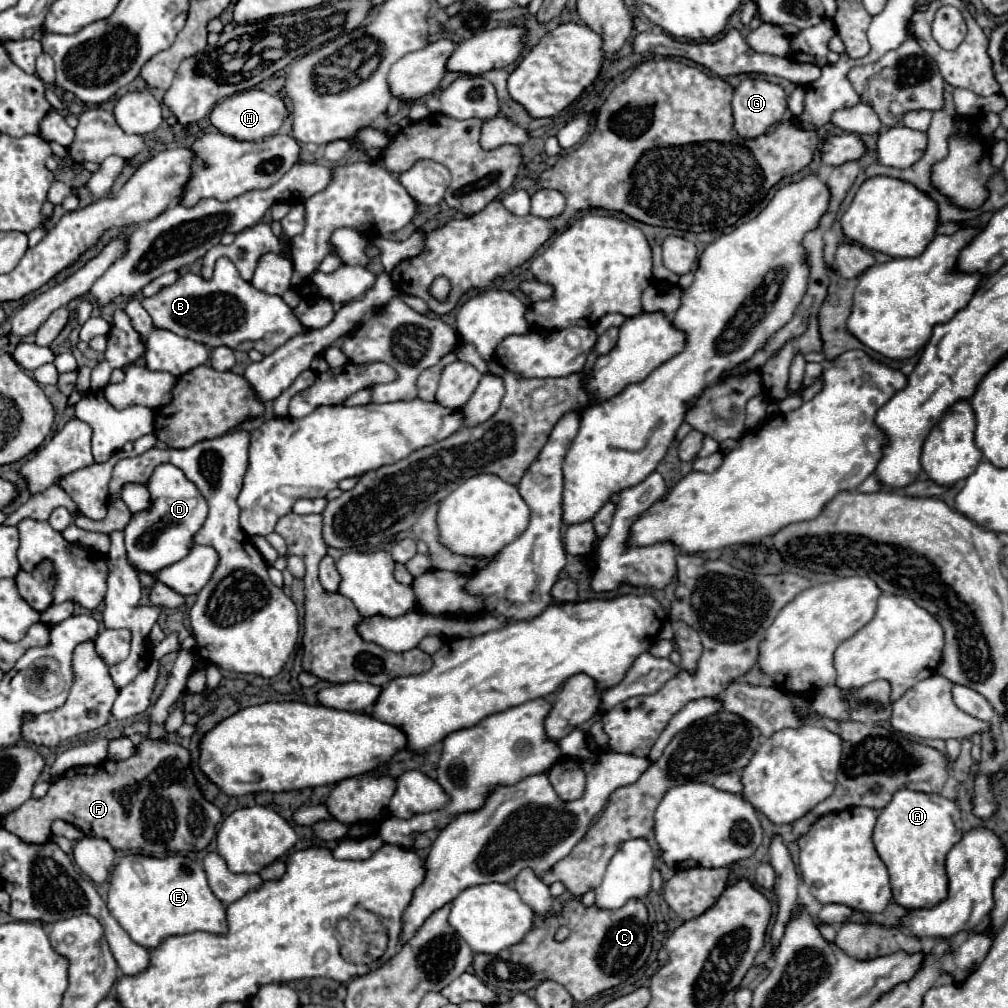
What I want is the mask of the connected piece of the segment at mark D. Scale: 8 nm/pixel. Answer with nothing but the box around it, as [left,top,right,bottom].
[124,465,208,573]

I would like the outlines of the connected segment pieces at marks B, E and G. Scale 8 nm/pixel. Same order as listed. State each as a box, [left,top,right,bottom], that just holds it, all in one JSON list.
[[142,259,306,355],[108,851,226,949],[732,78,788,139]]

